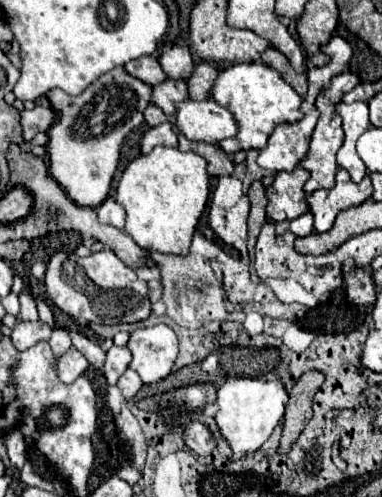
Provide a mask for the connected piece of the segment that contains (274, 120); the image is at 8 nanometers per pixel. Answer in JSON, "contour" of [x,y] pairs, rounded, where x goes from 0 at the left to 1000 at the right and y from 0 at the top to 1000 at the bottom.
{"contour":[[[623,127],[586,139],[555,179],[555,195],[581,215],[597,215],[623,243],[623,268],[607,280],[586,280],[576,296],[592,308],[686,300],[696,292],[696,276],[717,264],[717,252],[770,247],[791,239],[791,195],[738,159],[738,151],[696,127]]]}

